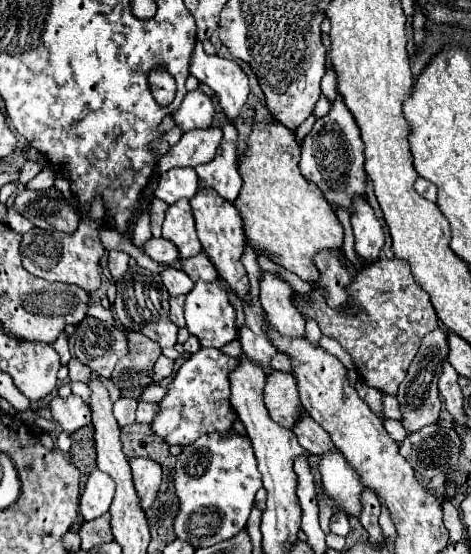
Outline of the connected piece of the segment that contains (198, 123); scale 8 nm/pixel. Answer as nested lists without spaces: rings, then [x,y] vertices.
[[[200,89],[188,91],[182,99],[182,105],[172,113],[172,121],[176,127],[182,129],[182,133],[188,133],[192,129],[206,129],[212,125],[216,111],[208,95],[204,95]]]

